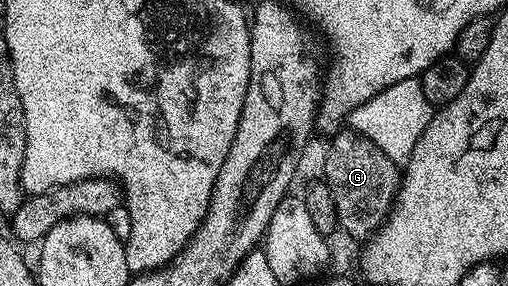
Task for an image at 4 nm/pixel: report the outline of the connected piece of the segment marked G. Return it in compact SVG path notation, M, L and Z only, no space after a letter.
M354 128L346 129L340 129L340 134L332 140L327 159L323 162L322 177L328 188L335 191L335 202L339 202L339 214L343 214L343 222L347 222L355 234L367 234L367 230L371 230L371 226L383 218L383 210L389 213L395 205L401 170L396 162L385 156L385 152L381 152L381 148L377 148L373 140Z

